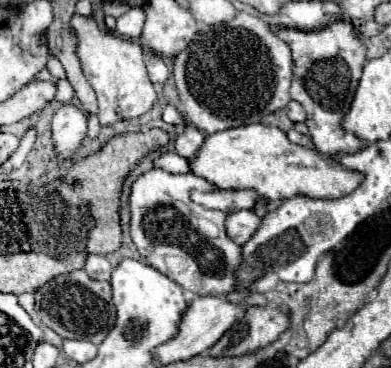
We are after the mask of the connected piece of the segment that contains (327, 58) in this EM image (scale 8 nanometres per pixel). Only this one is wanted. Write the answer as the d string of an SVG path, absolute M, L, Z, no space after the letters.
M338 20L322 30L302 32L292 28L280 28L278 36L288 42L294 60L294 76L290 86L292 100L300 102L308 114L306 126L318 152L322 154L352 154L366 148L366 142L352 132L346 132L340 124L352 104L362 68L366 62L366 44L356 36L350 22Z

